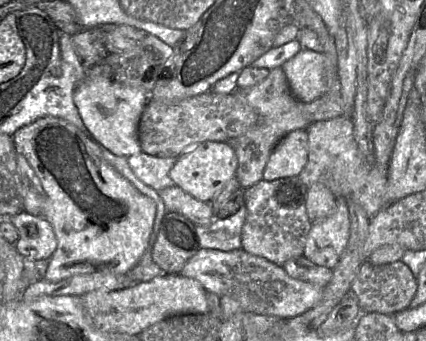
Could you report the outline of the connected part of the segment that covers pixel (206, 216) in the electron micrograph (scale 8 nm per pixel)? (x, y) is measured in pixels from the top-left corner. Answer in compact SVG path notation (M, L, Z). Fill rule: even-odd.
M178 186L158 192L168 212L178 213L195 225L207 226L215 219L210 202L203 202L186 193Z

